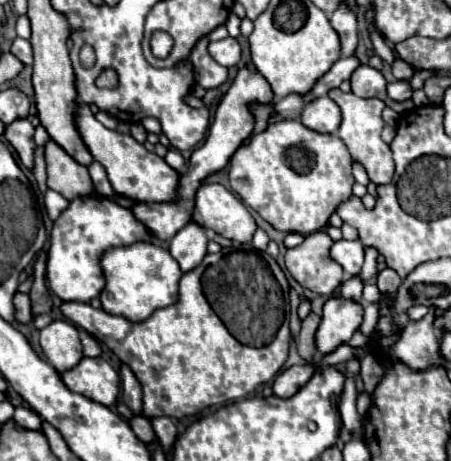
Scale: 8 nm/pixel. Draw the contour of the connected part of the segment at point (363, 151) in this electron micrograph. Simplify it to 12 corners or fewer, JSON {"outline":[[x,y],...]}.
{"outline":[[332,89],[342,111],[338,137],[374,185],[394,179],[392,151],[380,137],[386,107]]}

